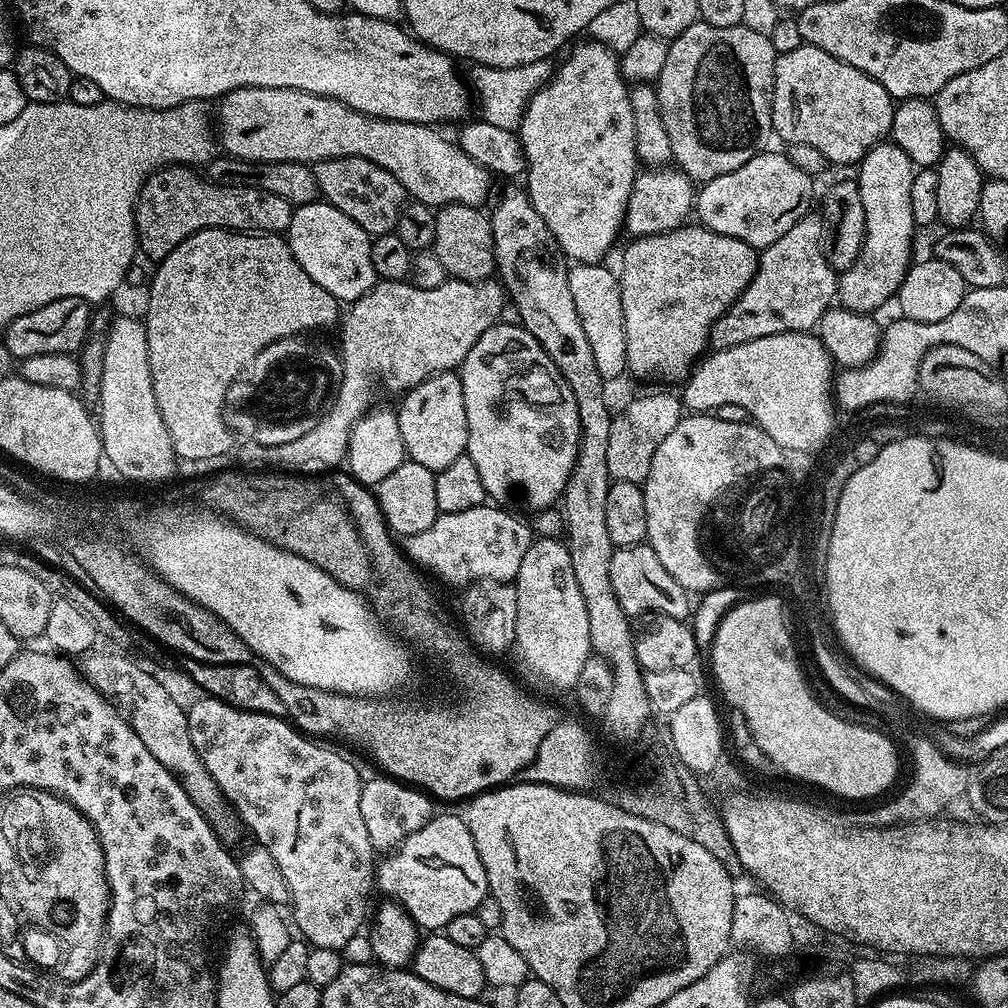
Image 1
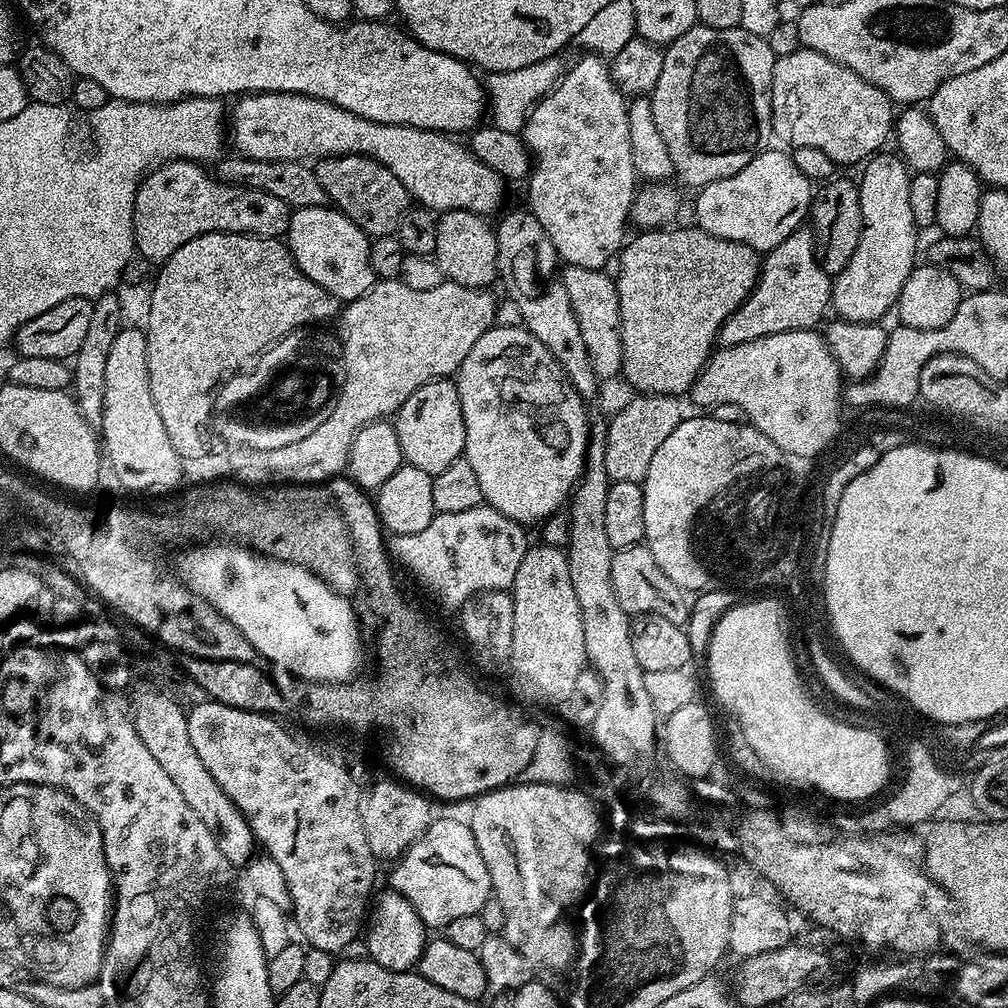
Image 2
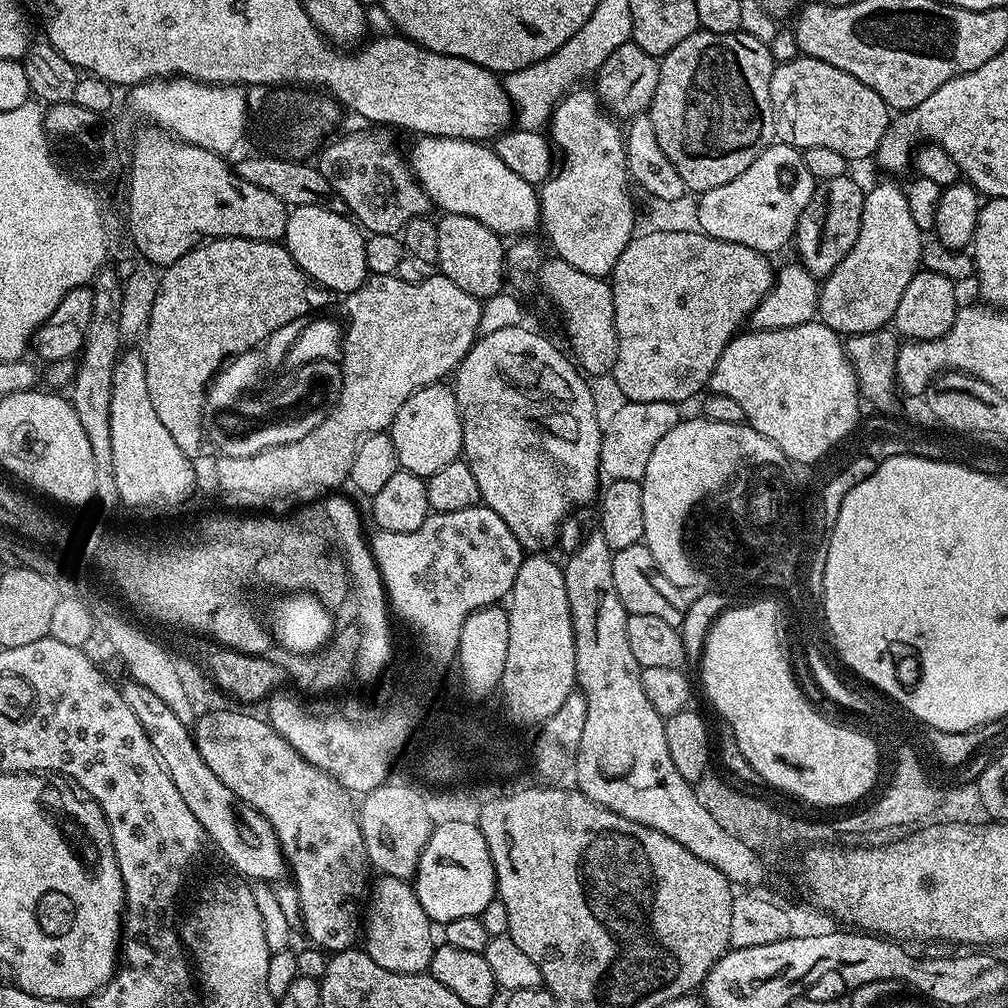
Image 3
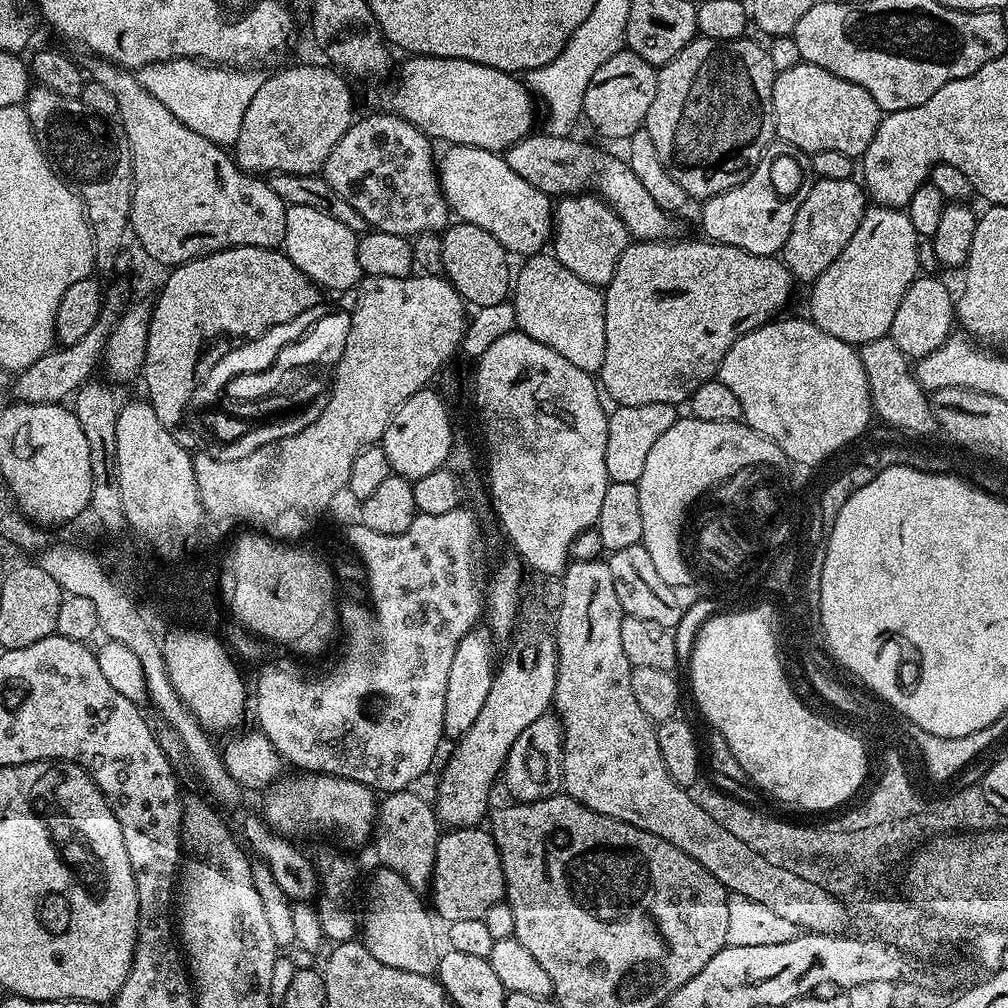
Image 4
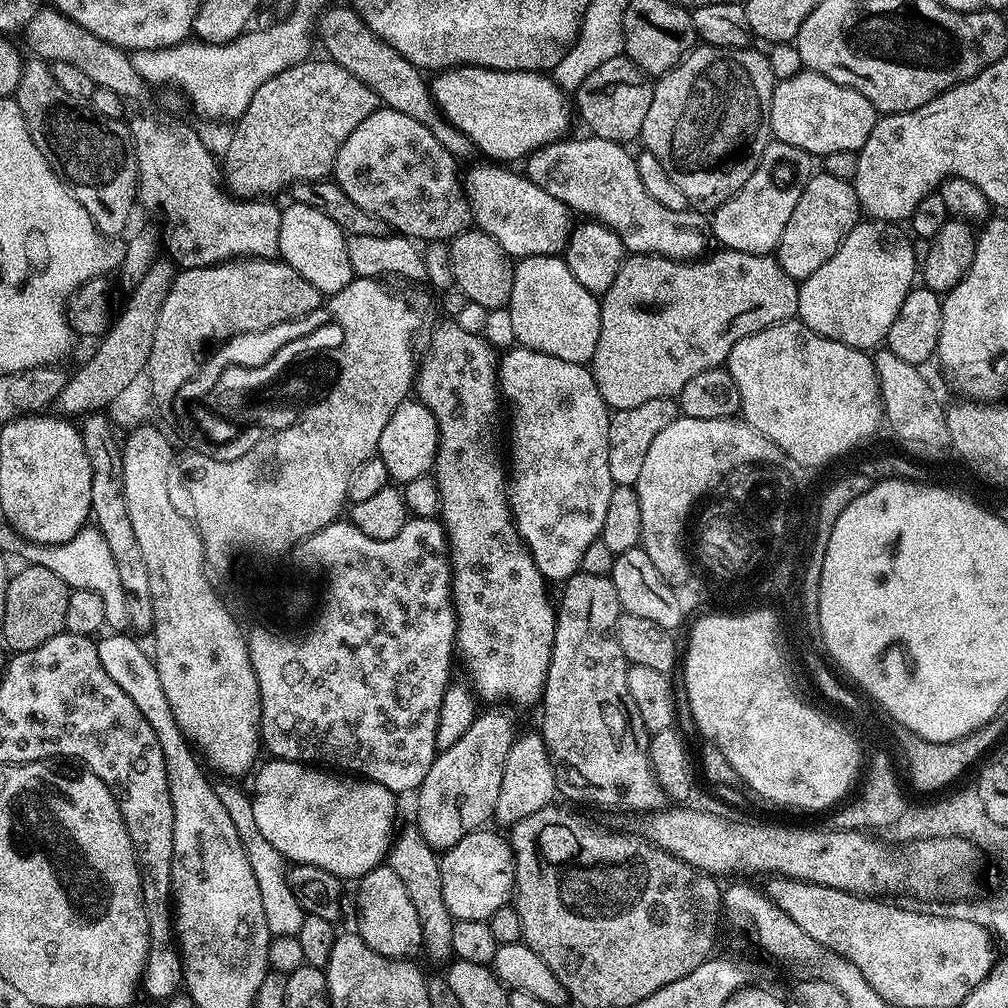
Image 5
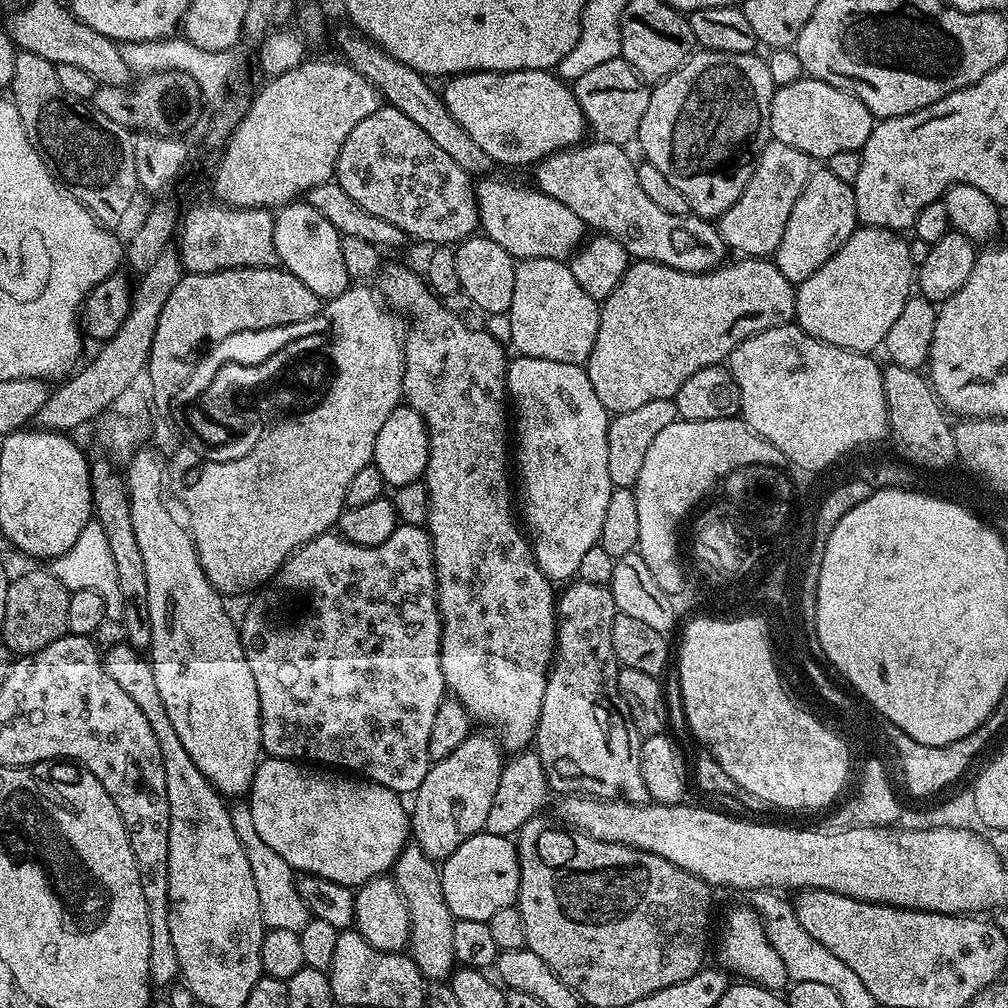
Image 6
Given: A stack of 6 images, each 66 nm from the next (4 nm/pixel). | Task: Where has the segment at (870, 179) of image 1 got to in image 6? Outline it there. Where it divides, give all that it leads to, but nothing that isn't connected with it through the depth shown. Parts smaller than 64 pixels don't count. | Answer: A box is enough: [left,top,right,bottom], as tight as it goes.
[795,227,914,354]

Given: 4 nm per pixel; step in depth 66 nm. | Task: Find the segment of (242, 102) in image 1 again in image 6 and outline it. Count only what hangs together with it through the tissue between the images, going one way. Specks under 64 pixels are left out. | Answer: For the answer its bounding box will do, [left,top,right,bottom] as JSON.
[475,178,586,261]

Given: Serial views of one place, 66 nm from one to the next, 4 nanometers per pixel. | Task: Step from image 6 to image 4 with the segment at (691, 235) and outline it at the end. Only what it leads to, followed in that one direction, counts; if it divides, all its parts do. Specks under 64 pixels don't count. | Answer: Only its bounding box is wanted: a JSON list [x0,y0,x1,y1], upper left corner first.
[504,131,673,240]

